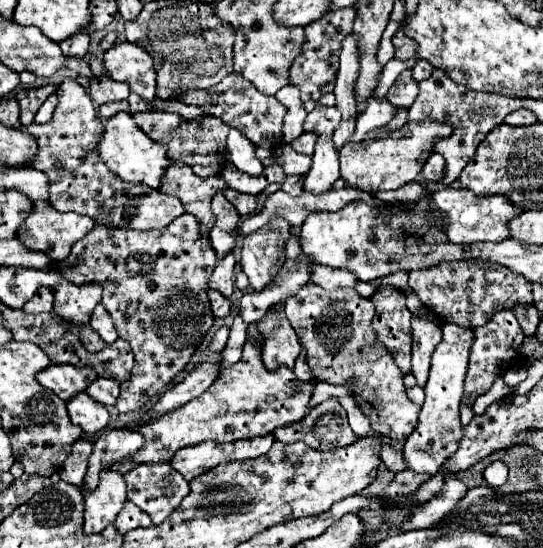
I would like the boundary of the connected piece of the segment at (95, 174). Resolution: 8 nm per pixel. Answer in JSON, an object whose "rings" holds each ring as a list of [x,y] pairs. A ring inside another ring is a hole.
{"rings":[[[64,79],[56,89],[58,107],[50,123],[32,123],[26,127],[30,135],[38,139],[38,157],[32,167],[44,171],[50,181],[50,203],[58,211],[74,211],[88,215],[96,225],[106,227],[130,227],[136,231],[162,229],[184,213],[180,199],[164,195],[148,185],[132,185],[118,179],[116,173],[108,171],[96,155],[96,139],[104,129],[100,117],[92,105],[86,89],[74,81]]]}

